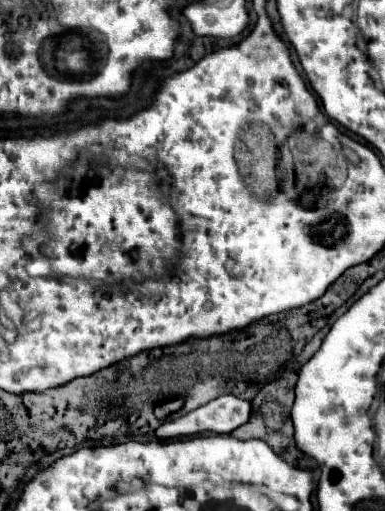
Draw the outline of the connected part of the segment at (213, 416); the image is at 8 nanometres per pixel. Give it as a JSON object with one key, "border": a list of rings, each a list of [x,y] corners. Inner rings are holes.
{"border":[[[221,395],[207,405],[185,413],[181,419],[163,423],[157,429],[157,437],[181,437],[195,435],[203,431],[211,433],[231,433],[239,425],[247,423],[251,417],[251,403],[235,395]]]}

